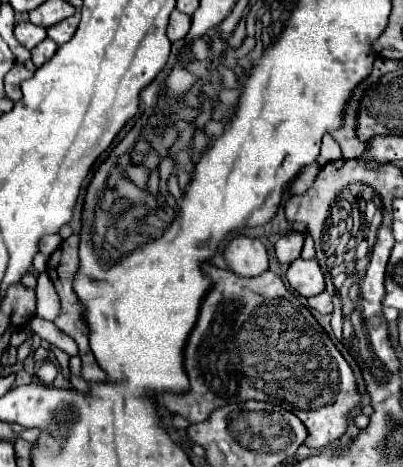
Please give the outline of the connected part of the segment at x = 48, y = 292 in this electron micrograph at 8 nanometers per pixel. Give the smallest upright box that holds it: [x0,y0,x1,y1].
[35,272,61,320]

